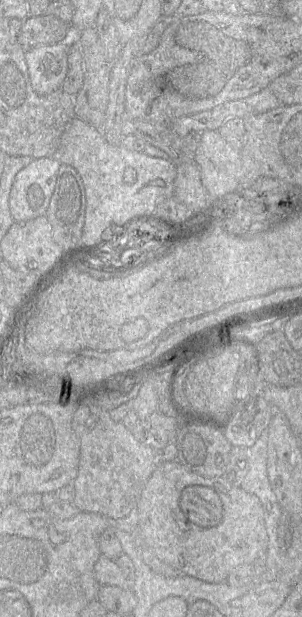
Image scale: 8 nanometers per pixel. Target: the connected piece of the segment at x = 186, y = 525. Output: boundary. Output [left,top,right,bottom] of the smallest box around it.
[136,460,268,583]

